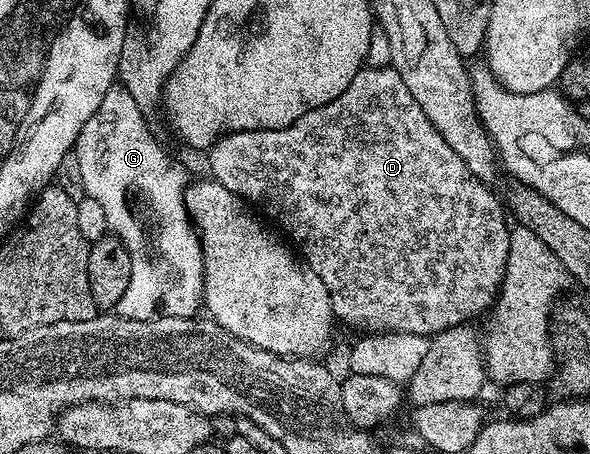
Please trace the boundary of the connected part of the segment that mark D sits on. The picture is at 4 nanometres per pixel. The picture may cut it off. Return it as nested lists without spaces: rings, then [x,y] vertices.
[[[364,66],[355,75],[353,82],[349,82],[349,86],[345,86],[345,90],[337,94],[337,98],[333,98],[333,102],[325,102],[325,106],[317,106],[301,114],[301,118],[297,118],[297,122],[293,122],[288,128],[226,133],[211,145],[206,156],[211,163],[210,175],[218,184],[225,186],[225,190],[233,190],[233,194],[240,196],[248,205],[256,204],[257,207],[263,208],[262,215],[268,221],[276,220],[287,231],[286,239],[297,249],[306,267],[312,268],[321,278],[321,282],[325,282],[325,290],[329,290],[331,295],[332,313],[338,319],[340,316],[359,328],[367,328],[363,330],[368,333],[404,332],[430,338],[437,332],[444,332],[446,328],[455,328],[458,324],[471,321],[478,312],[486,313],[494,305],[503,287],[503,275],[509,262],[511,233],[508,213],[500,197],[498,200],[487,189],[490,187],[477,179],[467,169],[465,162],[461,162],[461,158],[453,154],[449,142],[445,142],[433,122],[425,118],[421,106],[417,106],[417,98],[409,94],[405,82],[401,82],[401,74],[397,74],[393,67]]]

